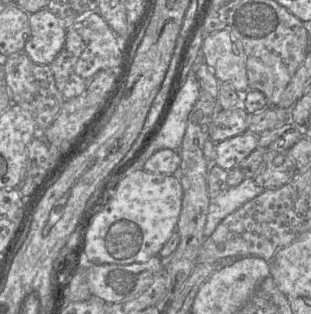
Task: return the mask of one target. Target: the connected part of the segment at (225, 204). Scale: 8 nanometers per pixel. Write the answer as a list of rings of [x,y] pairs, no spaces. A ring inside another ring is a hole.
[[[246,178],[239,185],[229,187],[211,199],[204,228],[205,238],[211,236],[223,219],[259,196],[263,191],[256,185],[253,178]]]

